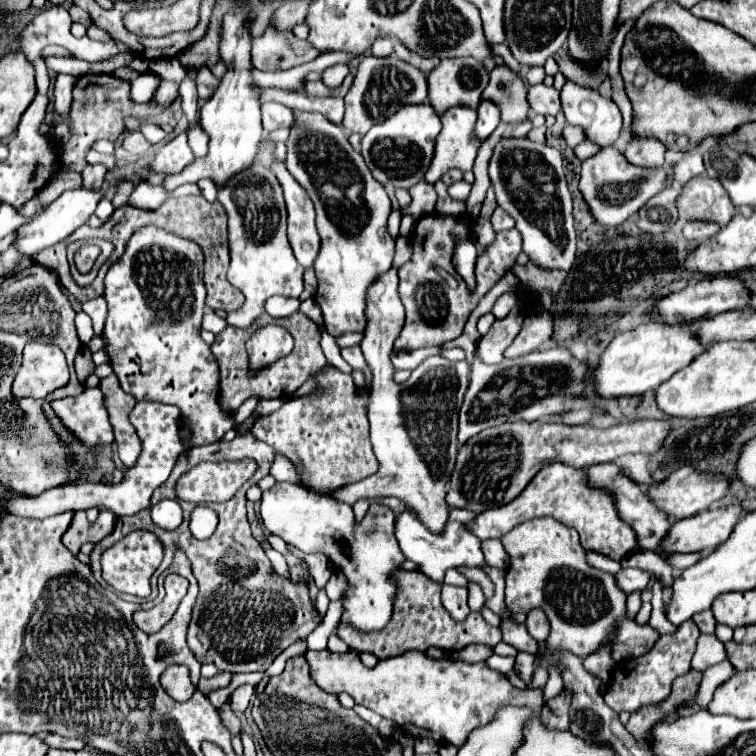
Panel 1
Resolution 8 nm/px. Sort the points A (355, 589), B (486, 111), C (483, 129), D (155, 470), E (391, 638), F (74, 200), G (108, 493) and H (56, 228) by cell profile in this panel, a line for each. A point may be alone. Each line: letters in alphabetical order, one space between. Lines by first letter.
A
B C
D G
E
F H

